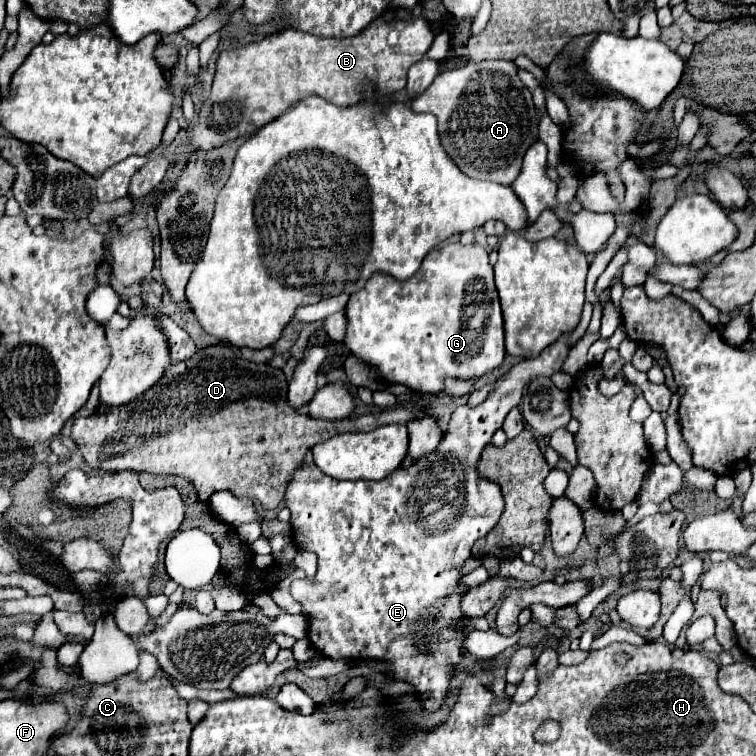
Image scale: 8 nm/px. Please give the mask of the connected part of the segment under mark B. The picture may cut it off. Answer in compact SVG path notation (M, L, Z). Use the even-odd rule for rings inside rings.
M390 9L354 37L322 39L298 29L286 29L262 41L222 51L210 95L198 113L198 123L188 141L176 151L176 169L184 171L190 155L196 151L212 151L228 141L252 135L312 93L346 107L360 99L360 81L374 79L374 87L382 95L392 95L406 87L408 69L424 57L432 41L434 35L426 19L412 17L402 9ZM390 29L400 33L400 41L394 47L386 41Z

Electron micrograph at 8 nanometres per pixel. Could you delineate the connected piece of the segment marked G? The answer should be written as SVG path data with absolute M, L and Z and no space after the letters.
M448 243L442 249L432 249L416 275L404 281L386 273L374 273L360 291L350 295L344 313L348 319L344 345L352 355L374 367L384 381L406 385L416 393L442 393L446 377L462 381L478 379L498 369L506 357L504 323L494 273L488 263L488 251L480 245Z

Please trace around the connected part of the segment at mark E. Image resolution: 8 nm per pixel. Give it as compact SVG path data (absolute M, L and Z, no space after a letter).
M572 331L562 333L560 339L546 347L538 357L514 365L502 379L498 379L496 389L482 405L458 407L452 413L440 447L426 455L426 459L420 459L420 463L416 461L408 467L400 467L382 481L336 481L322 473L314 463L296 469L284 497L286 507L292 511L292 537L298 549L318 555L318 573L314 581L292 581L292 595L308 613L308 639L324 657L392 661L390 673L396 679L410 681L414 691L424 699L428 711L442 705L464 639L464 635L458 633L462 627L446 627L450 619L462 619L458 569L470 557L474 541L488 535L504 509L498 485L480 479L476 463L494 431L502 427L504 417L520 403L524 387L536 377L550 377L560 371L572 349L570 337Z

